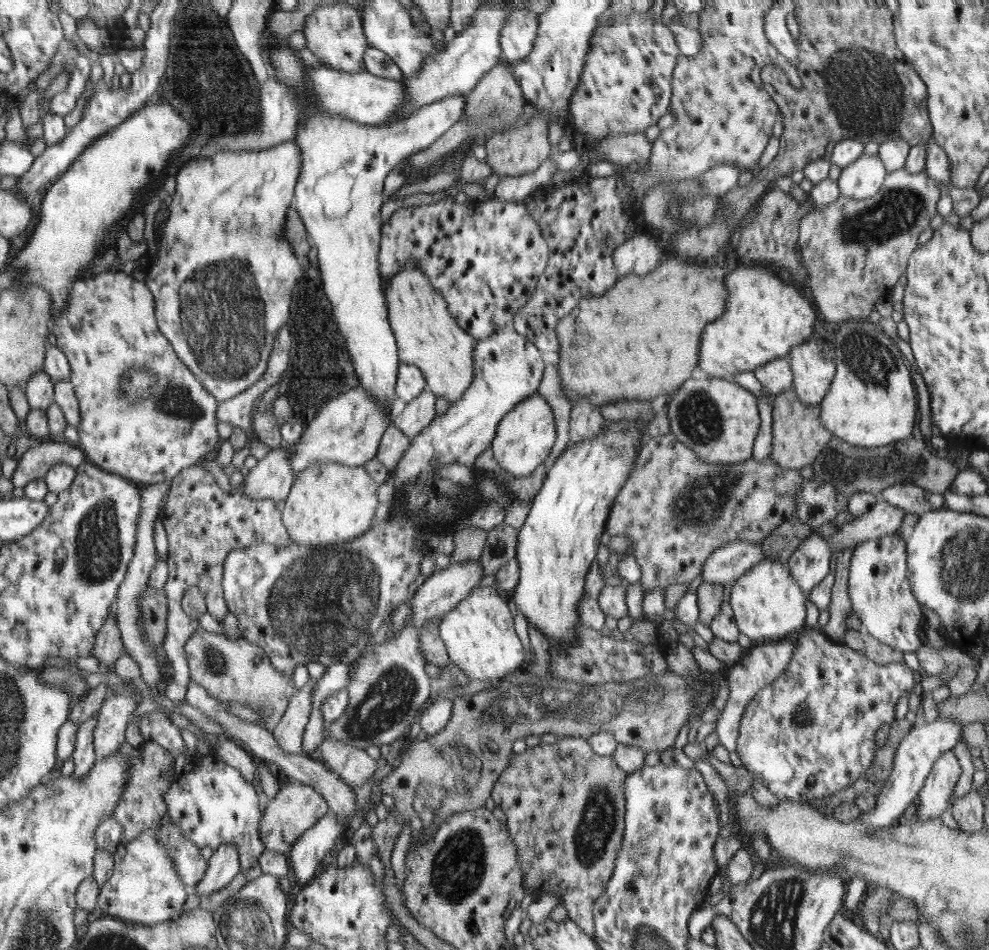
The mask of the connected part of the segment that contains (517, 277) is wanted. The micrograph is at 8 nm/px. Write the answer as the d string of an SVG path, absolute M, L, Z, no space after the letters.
M490 198L480 204L464 204L456 203L455 200L442 199L441 201L435 201L434 204L421 205L418 207L402 207L396 209L394 213L386 220L384 229L382 229L382 250L378 252L378 273L381 273L382 282L388 285L388 282L392 278L396 277L402 270L403 265L407 262L416 267L424 274L424 277L430 280L430 284L434 286L442 294L442 298L446 300L448 309L453 314L454 320L470 336L475 337L477 340L488 339L489 336L494 335L494 332L500 331L502 328L510 326L513 319L516 318L516 314L522 307L530 300L532 293L535 291L538 279L544 268L547 268L546 262L549 258L549 246L546 239L542 236L541 225L534 220L534 215L526 208L526 204L521 202L504 202L502 199Z

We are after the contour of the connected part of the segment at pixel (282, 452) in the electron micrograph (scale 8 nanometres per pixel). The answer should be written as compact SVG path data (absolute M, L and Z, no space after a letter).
M280 445L258 462L244 478L244 496L250 499L284 501L295 480L290 454L294 454L294 445Z

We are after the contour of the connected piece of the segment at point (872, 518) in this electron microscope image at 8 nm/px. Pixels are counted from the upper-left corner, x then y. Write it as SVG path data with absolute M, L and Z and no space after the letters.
M878 500L877 504L867 513L849 524L839 528L832 538L827 538L832 552L836 553L843 548L855 547L864 540L872 540L884 537L900 530L902 520L906 513L900 508L887 504L884 500Z

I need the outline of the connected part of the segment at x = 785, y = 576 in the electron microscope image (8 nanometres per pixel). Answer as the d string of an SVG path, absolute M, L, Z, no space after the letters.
M762 559L732 584L730 602L740 633L754 643L789 639L805 625L807 596L779 560Z

